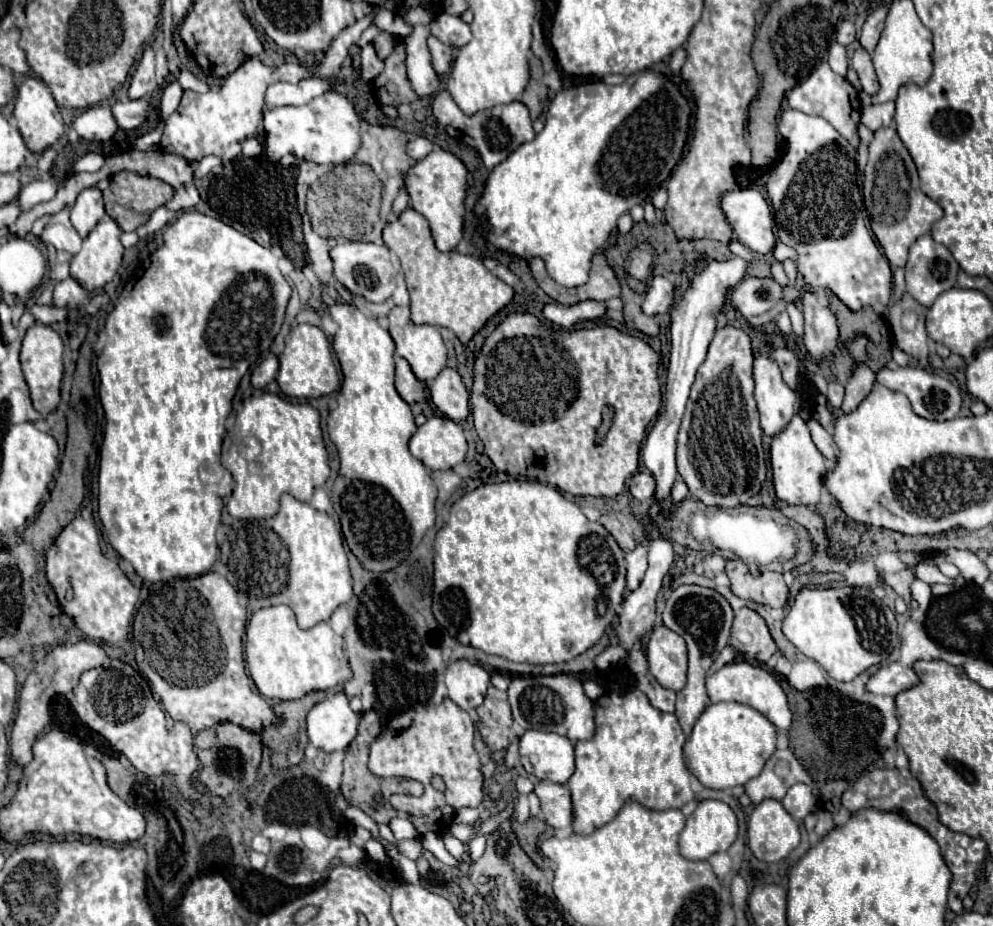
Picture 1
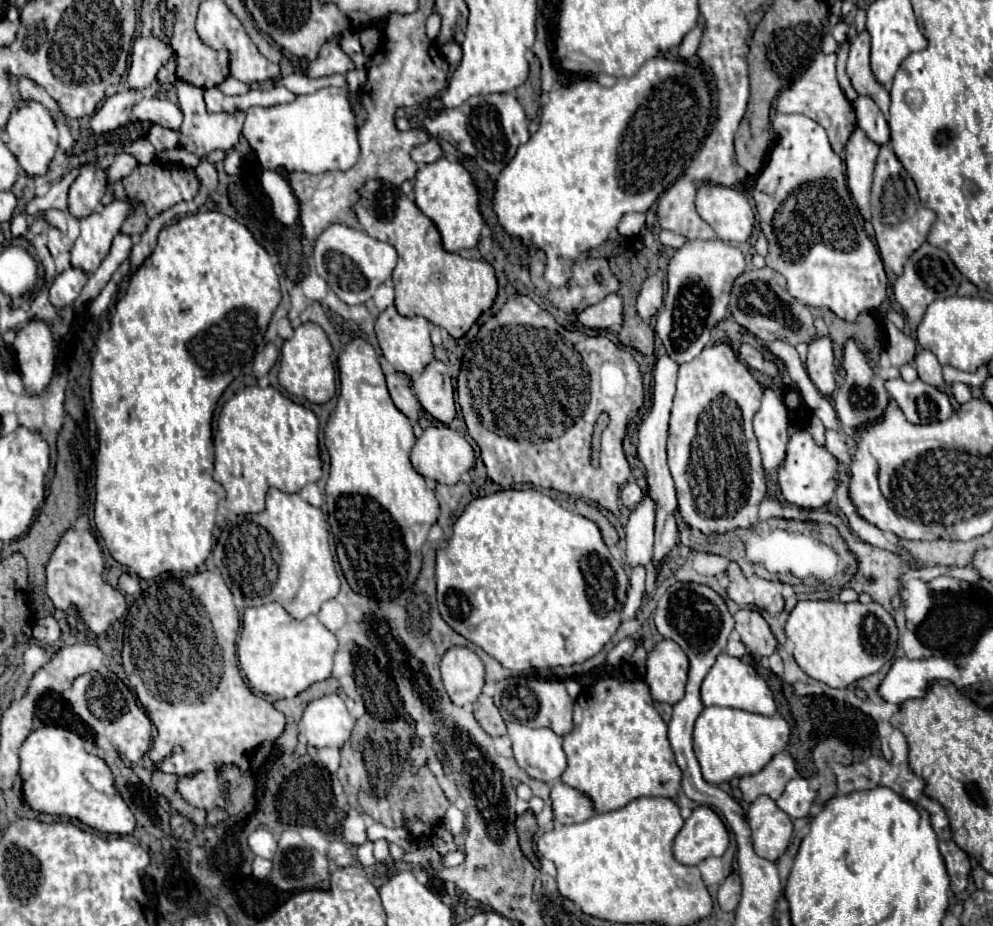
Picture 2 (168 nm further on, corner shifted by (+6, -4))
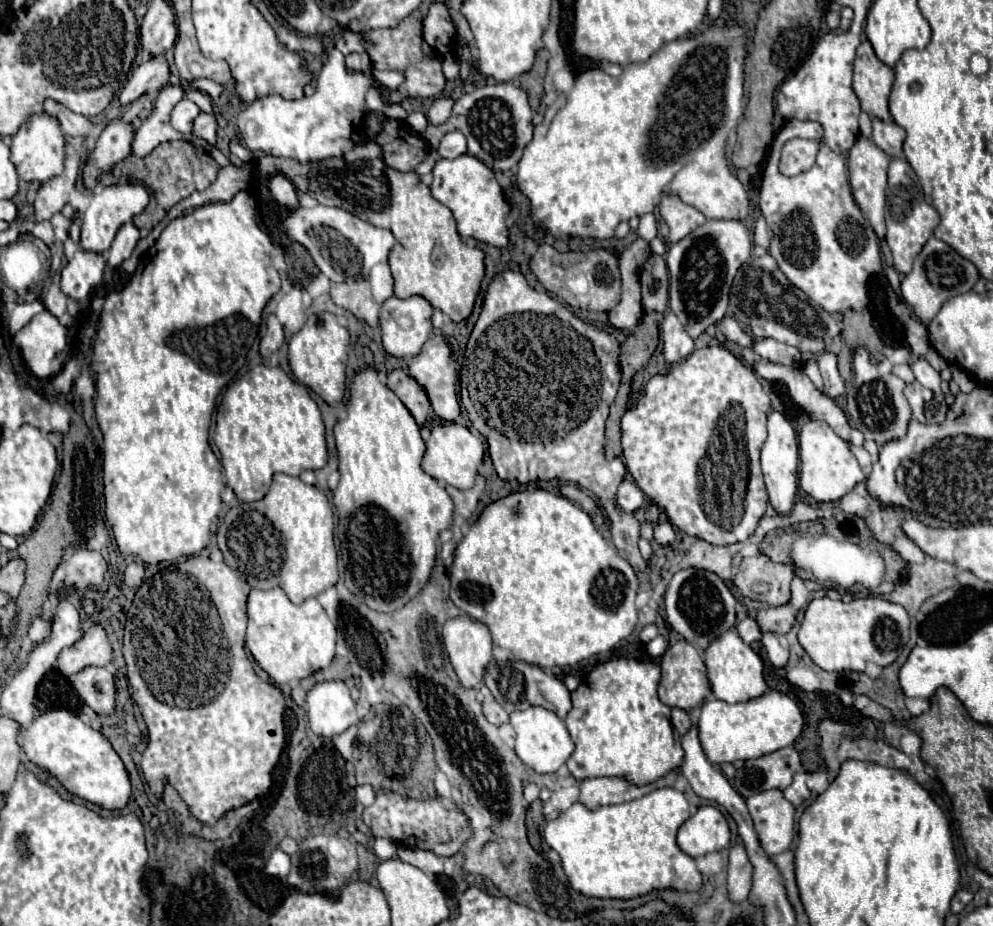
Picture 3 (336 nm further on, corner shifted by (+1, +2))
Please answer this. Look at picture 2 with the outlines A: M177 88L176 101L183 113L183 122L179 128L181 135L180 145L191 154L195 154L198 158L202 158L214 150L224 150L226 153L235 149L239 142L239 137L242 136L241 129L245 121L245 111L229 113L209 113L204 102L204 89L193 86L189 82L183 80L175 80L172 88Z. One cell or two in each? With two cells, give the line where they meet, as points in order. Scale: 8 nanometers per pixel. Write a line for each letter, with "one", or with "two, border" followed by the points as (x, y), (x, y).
A: one

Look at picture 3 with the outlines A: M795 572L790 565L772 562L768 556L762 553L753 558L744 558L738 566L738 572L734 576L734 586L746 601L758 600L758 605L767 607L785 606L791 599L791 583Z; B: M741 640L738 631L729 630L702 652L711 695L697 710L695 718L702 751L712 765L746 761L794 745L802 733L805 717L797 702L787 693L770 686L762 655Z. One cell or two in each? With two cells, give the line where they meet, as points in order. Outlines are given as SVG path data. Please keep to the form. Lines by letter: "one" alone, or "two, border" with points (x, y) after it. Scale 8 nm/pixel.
A: one
B: two, border (772, 689), (758, 697), (735, 703), (710, 698)

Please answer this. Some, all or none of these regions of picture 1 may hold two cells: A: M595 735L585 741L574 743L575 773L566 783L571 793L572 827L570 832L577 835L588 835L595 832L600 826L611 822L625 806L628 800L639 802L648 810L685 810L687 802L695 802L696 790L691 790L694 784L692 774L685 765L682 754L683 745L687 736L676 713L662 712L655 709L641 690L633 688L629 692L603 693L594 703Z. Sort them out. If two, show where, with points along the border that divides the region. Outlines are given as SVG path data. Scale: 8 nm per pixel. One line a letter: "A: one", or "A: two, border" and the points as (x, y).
A: one

